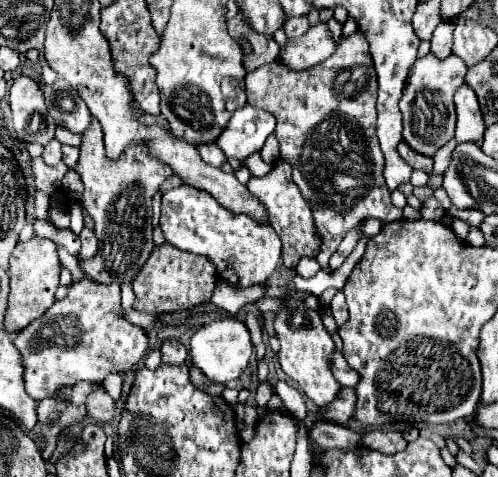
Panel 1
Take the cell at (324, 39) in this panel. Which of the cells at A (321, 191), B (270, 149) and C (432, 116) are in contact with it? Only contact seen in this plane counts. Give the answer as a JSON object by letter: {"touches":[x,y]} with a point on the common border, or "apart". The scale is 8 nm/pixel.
{"A":{"touches":[313,65]},"B":"apart","C":"apart"}

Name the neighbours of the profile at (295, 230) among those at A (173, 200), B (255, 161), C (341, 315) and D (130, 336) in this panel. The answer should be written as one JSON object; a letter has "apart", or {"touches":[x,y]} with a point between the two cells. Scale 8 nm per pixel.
{"A":{"touches":[279,238]},"B":{"touches":[264,174]},"C":"apart","D":"apart"}

